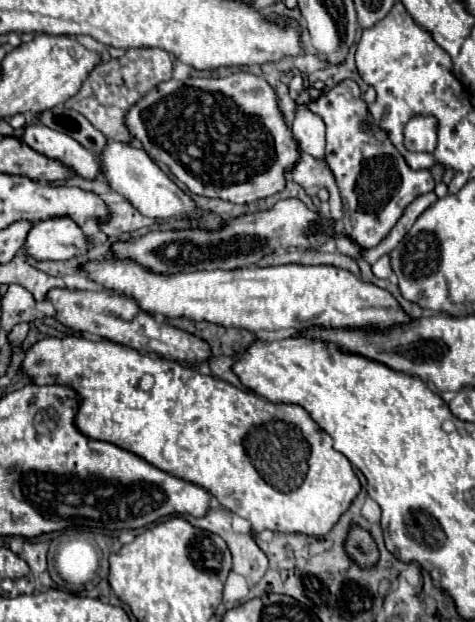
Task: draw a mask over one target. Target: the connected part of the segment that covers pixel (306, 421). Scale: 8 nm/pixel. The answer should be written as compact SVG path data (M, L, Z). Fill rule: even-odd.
M50 337L50 339L44 339L44 341L38 341L28 353L26 353L26 359L24 359L24 365L22 365L24 373L30 375L34 379L36 385L68 385L72 387L78 397L80 397L80 409L78 409L78 415L76 415L76 425L78 429L92 437L92 439L98 439L98 441L108 441L108 443L114 443L142 459L146 459L148 463L152 463L154 467L178 477L178 479L184 479L188 483L194 483L202 489L206 489L210 495L214 495L220 505L240 517L244 517L246 521L250 521L252 529L256 533L262 533L264 529L270 529L270 531L280 531L280 533L302 533L302 535L310 535L310 537L322 537L326 533L330 533L330 529L338 523L340 515L346 513L354 501L354 497L360 493L360 481L350 465L350 461L338 453L334 447L332 447L332 437L322 431L314 421L312 417L308 415L306 409L302 409L300 405L284 405L284 403L272 403L268 401L266 397L260 397L252 391L244 391L244 389L238 389L234 387L232 383L228 381L222 381L218 377L212 377L212 375L200 375L198 371L190 369L190 367L182 367L180 363L176 361L170 361L170 359L152 359L148 355L142 355L130 347L124 347L124 345L118 345L118 343L112 343L112 341L88 341L88 339L80 339L80 337L64 337L64 339L58 339L58 337ZM138 381L148 381L148 383L154 383L150 391L142 391L138 387Z

